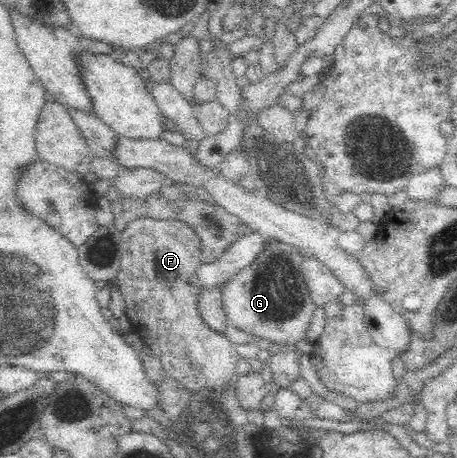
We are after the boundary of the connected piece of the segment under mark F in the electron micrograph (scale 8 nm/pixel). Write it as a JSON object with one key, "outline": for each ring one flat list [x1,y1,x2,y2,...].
{"outline":[[149,214,137,218,131,221,126,228,121,232,121,241,119,242,119,248,121,253,121,263,117,272,118,288,123,296,125,305,125,315,130,320,131,332,136,334,147,346,150,351,158,359,164,368,165,377,172,379,184,388,189,389,193,393,208,389,208,391,222,391,229,383,233,382,237,378,236,373,236,362,239,356,235,345,233,345,228,339,225,333,218,333,211,330,208,325,202,321,200,317,200,311,198,311,198,299,201,290,195,284,188,282,189,278,192,278,193,274,196,274,196,269,204,263,201,258,203,257,203,251,201,250,201,240,198,235,194,232,192,227,188,226,188,223,184,223,178,219,154,219]]}

